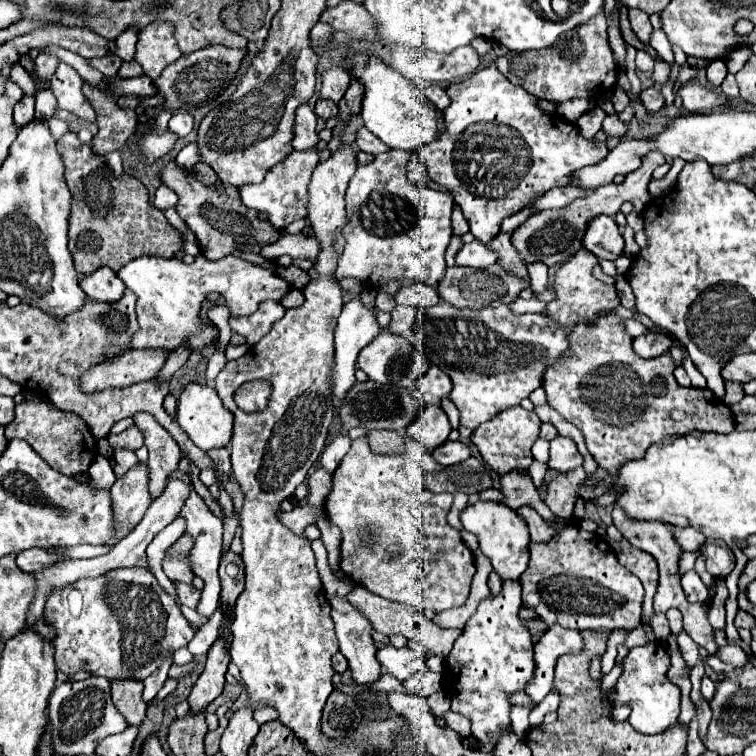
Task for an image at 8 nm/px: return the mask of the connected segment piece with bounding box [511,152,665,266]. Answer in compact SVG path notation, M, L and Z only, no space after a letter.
M653 152L649 156L645 156L641 168L637 172L631 172L625 177L623 184L609 184L609 186L601 186L593 192L593 196L587 196L585 200L575 200L573 204L569 204L569 208L561 208L561 210L543 210L535 216L531 216L525 224L521 224L515 232L513 232L513 246L517 248L517 252L521 254L521 258L525 262L535 262L541 260L547 266L553 264L561 264L565 262L565 258L571 258L571 254L575 254L579 248L583 248L583 236L585 236L585 228L587 224L601 214L617 214L623 202L631 202L637 212L642 212L645 206L649 204L649 190L647 184L651 182L651 172L665 164L665 156L661 156L659 152Z

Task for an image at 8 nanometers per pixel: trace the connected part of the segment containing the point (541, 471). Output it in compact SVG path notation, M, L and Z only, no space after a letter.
M535 460L535 462L529 466L529 474L531 474L531 478L533 478L533 482L535 482L537 488L541 486L545 472L547 472L547 466L545 466L543 462L537 462L537 460Z

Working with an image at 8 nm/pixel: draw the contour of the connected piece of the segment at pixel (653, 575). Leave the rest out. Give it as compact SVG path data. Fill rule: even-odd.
M625 538L619 542L609 542L617 560L629 570L633 572L643 588L645 588L645 602L643 602L643 618L647 620L653 614L653 596L657 592L657 580L659 580L659 572L657 572L657 562L651 554L635 548L633 544L629 544Z

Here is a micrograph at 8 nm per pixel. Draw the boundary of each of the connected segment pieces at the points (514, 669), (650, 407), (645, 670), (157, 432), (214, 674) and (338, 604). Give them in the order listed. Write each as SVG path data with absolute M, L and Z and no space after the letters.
M503 580L503 590L499 596L489 594L479 606L477 612L465 624L463 634L455 640L451 654L447 656L447 672L445 686L451 692L451 710L463 714L471 720L473 732L481 742L499 740L501 728L511 728L509 724L509 694L523 690L527 680L533 676L533 644L529 630L521 624L517 612L521 608L521 584L519 580Z
M587 250L577 252L571 260L567 260L555 274L555 280L549 288L555 292L555 300L551 300L545 308L545 314L569 328L569 348L561 354L561 358L551 364L543 374L543 390L547 394L547 404L555 408L567 422L575 424L587 442L587 448L595 462L605 468L611 476L619 472L619 468L629 462L643 458L647 448L667 436L673 434L689 434L689 432L719 432L729 434L735 430L735 420L731 408L721 402L709 388L683 388L677 384L673 376L673 358L659 356L645 360L633 350L633 340L625 332L625 320L615 314L619 306L619 296L613 286L607 286L599 280L593 280L593 266L597 264L597 256Z
M651 642L647 646L631 648L629 656L623 660L623 674L615 684L615 706L629 702L631 704L631 716L629 724L637 728L641 734L661 734L669 726L677 724L679 716L679 704L681 704L681 690L677 684L673 684L667 678L669 670L669 654L665 650L663 642Z
M147 412L135 416L135 426L143 432L145 446L149 450L149 460L147 460L149 494L151 500L155 500L165 490L169 474L177 470L177 464L183 454L179 444L171 438L171 434L165 428L161 428L161 424L157 424L157 420Z
M217 640L209 654L207 654L207 664L203 674L199 676L199 680L195 682L191 694L189 694L189 706L193 710L201 710L205 708L209 702L213 702L225 686L225 672L227 672L227 664L229 664L229 654L225 650L223 640Z
M329 598L331 618L339 640L339 652L347 658L357 684L373 684L381 678L381 666L375 658L377 646L371 638L371 624L347 602L347 598Z

